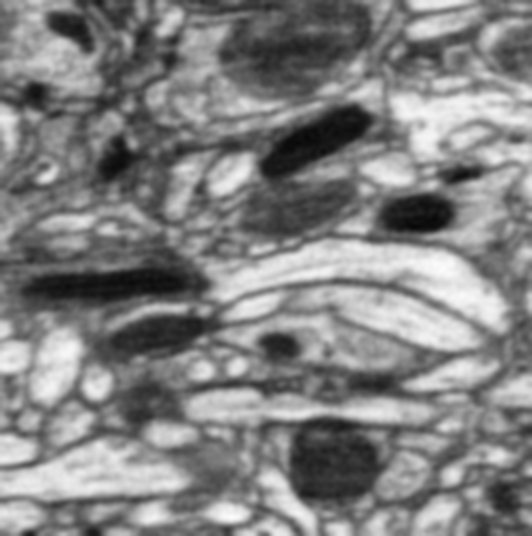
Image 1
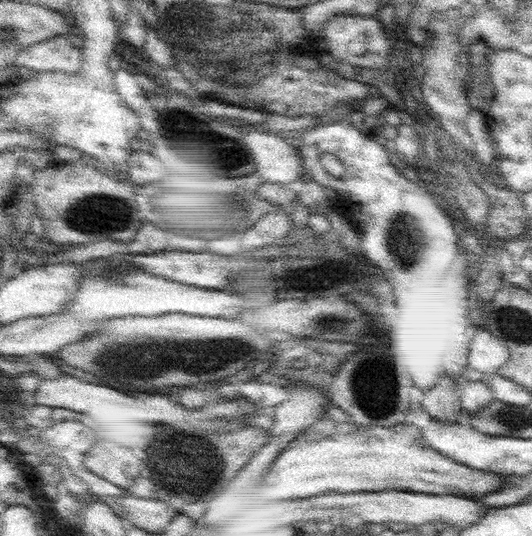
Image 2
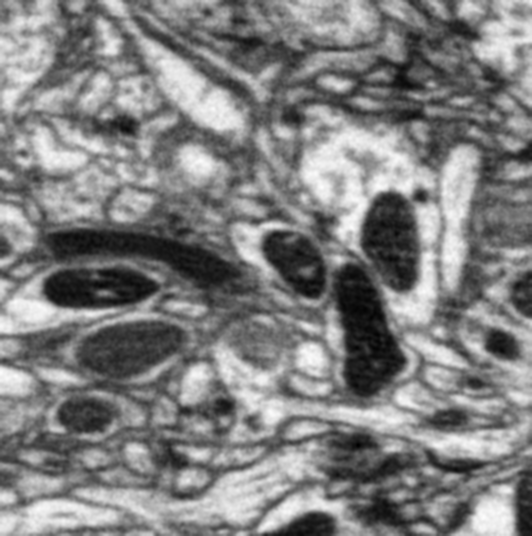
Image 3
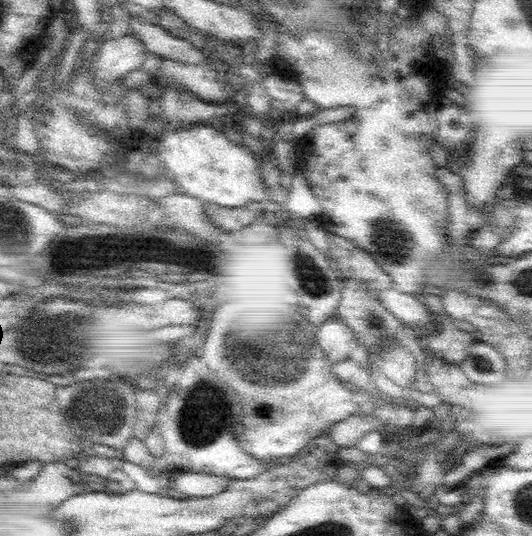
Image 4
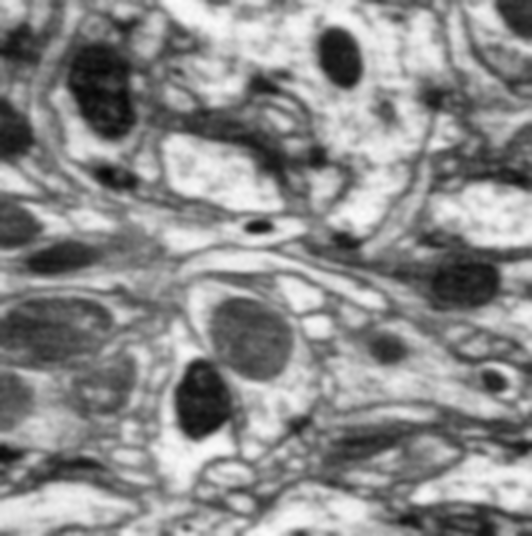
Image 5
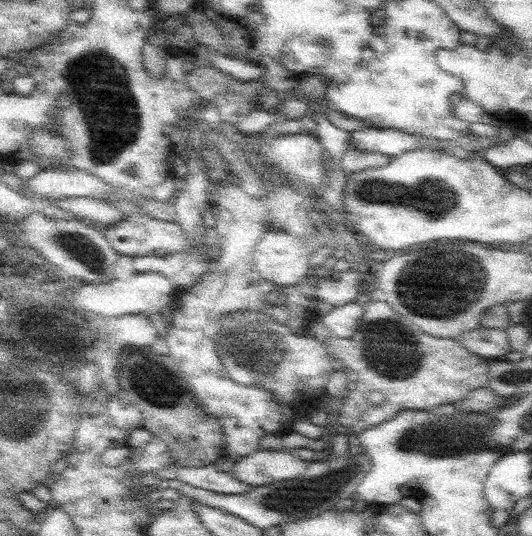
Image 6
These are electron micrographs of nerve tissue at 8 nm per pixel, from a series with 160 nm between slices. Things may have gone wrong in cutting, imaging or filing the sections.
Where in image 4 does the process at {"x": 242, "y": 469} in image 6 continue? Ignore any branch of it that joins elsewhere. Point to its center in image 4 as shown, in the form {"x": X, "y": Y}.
{"x": 190, "y": 485}

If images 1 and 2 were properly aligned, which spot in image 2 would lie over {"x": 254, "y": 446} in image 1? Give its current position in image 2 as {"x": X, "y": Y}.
{"x": 269, "y": 447}

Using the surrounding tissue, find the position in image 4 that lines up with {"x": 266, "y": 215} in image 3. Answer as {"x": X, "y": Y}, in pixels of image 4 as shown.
{"x": 273, "y": 212}

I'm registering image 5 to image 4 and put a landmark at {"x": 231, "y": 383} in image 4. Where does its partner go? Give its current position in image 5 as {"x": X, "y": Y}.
{"x": 226, "y": 370}

